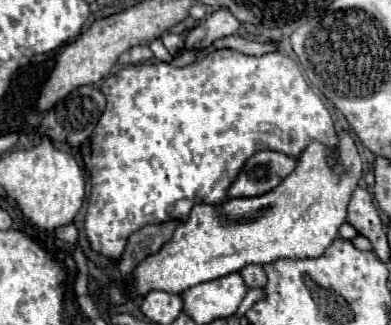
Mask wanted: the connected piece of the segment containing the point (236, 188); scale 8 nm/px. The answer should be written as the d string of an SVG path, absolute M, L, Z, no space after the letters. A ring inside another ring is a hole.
M257 151L245 161L227 189L227 197L257 197L269 193L295 169L295 163L295 157L279 151Z

